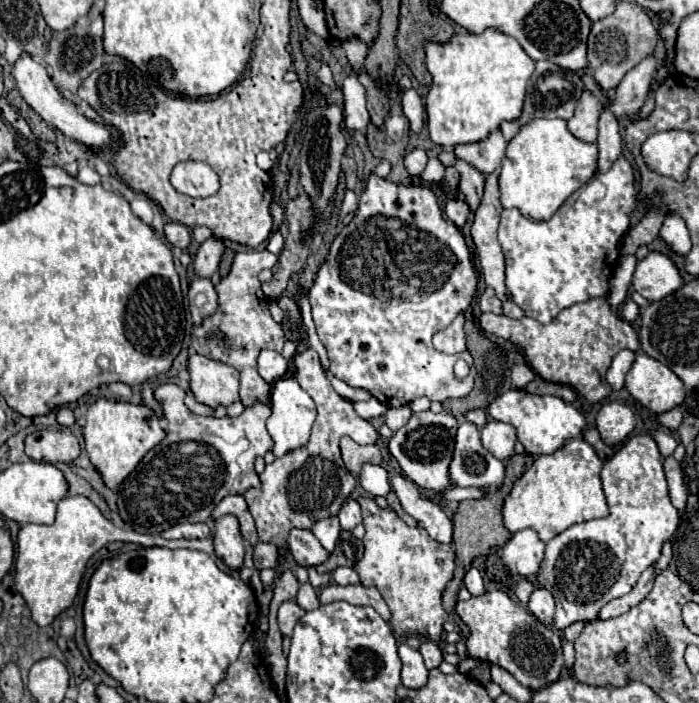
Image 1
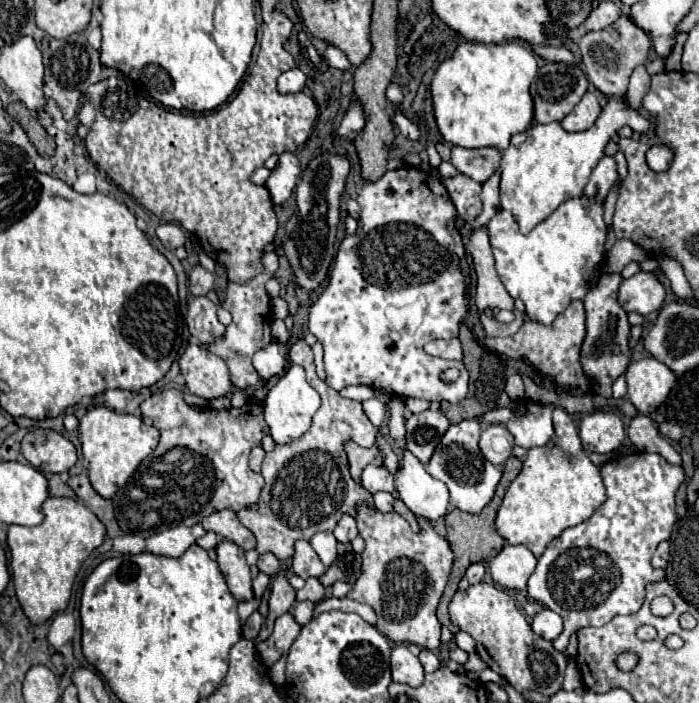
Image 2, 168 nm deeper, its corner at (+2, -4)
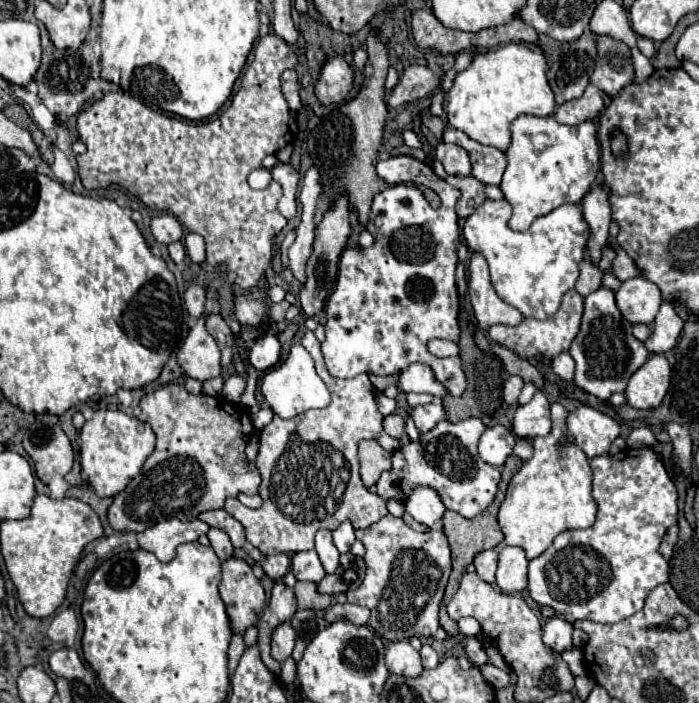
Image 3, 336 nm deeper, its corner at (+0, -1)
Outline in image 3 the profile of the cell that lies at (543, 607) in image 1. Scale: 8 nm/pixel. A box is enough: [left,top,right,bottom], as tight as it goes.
[544,617,572,653]

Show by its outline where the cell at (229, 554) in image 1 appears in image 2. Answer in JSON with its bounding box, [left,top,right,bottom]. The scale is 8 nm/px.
[216,540,252,600]

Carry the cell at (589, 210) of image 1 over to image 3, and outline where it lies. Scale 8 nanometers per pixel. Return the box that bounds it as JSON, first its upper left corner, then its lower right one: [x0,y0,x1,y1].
[462,199,588,319]

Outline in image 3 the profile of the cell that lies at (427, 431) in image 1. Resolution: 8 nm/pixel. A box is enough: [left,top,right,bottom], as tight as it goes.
[410,403,446,433]

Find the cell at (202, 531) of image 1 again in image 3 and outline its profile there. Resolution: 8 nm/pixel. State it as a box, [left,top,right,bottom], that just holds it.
[136,519,210,563]

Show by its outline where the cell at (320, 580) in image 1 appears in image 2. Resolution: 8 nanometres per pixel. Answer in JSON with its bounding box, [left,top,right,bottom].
[296,578,326,602]

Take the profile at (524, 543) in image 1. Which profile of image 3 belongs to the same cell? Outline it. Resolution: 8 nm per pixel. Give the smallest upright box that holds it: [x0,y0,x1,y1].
[496,547,528,593]

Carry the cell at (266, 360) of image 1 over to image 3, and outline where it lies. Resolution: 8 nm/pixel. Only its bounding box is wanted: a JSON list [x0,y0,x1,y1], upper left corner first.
[250,335,280,371]

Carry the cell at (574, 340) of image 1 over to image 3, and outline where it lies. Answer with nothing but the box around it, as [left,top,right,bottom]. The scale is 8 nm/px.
[488,291,584,359]

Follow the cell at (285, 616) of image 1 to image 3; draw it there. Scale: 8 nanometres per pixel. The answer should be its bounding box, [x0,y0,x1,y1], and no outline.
[272,623,296,663]

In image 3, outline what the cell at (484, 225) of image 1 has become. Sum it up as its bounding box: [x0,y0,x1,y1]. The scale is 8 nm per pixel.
[468,253,522,331]

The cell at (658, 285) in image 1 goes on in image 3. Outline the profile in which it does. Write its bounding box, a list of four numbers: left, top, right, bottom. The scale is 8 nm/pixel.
[616,277,662,325]

